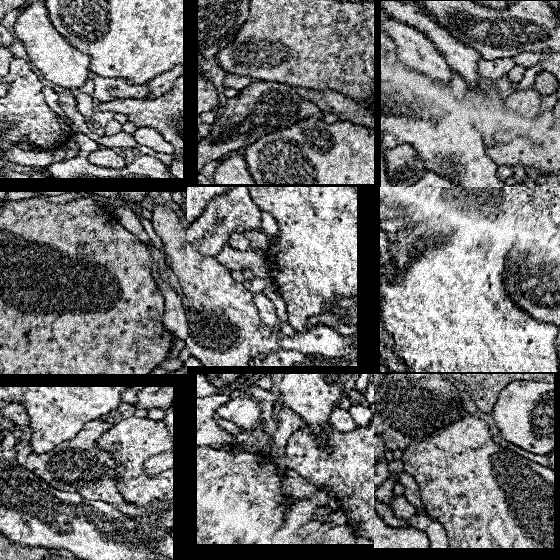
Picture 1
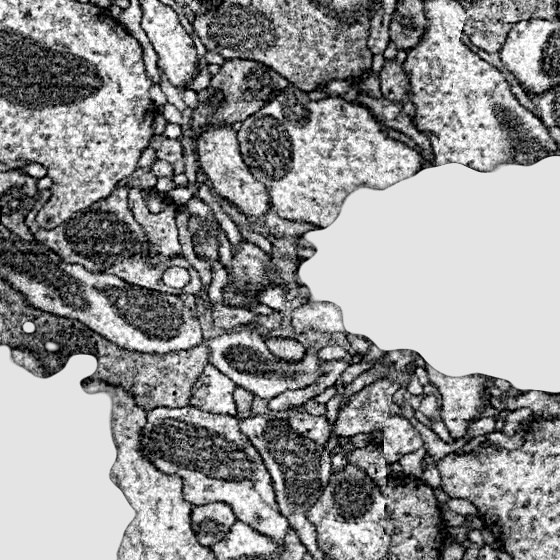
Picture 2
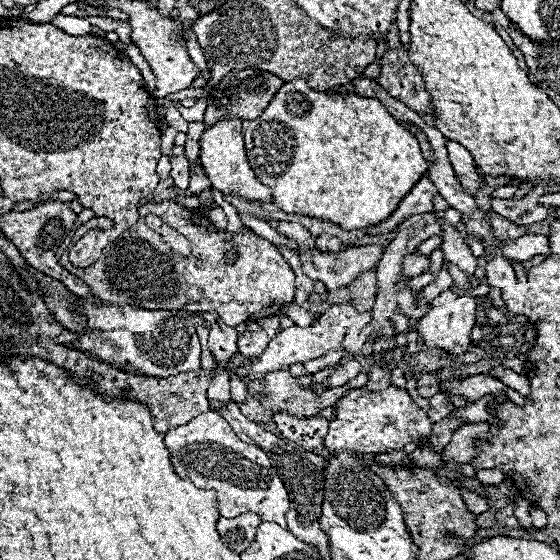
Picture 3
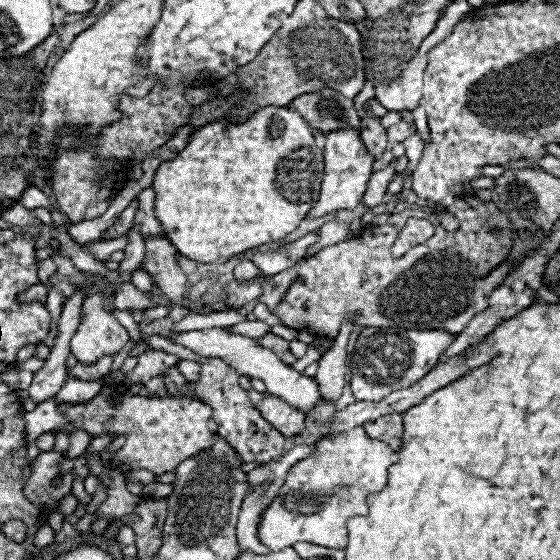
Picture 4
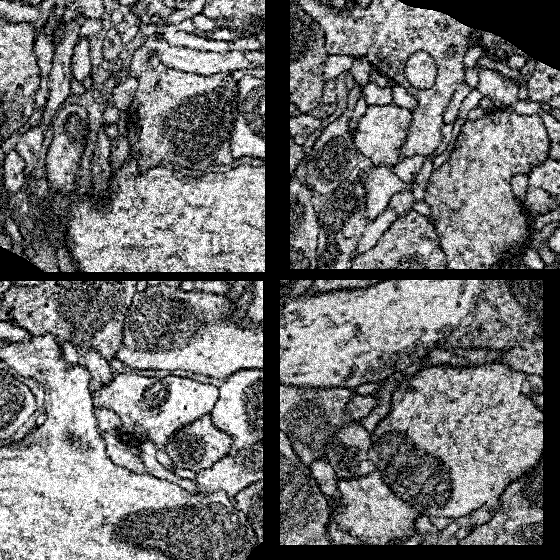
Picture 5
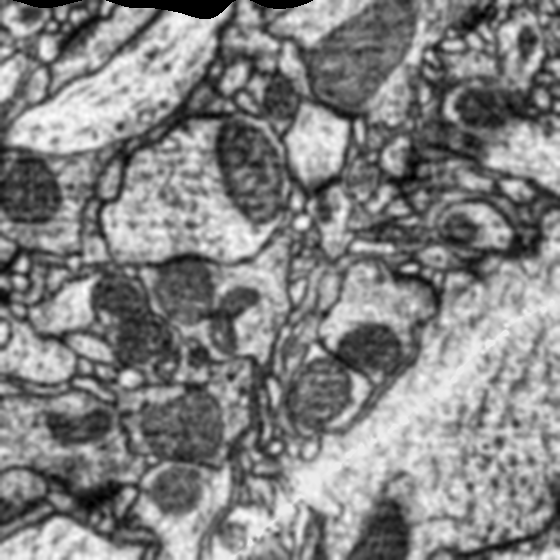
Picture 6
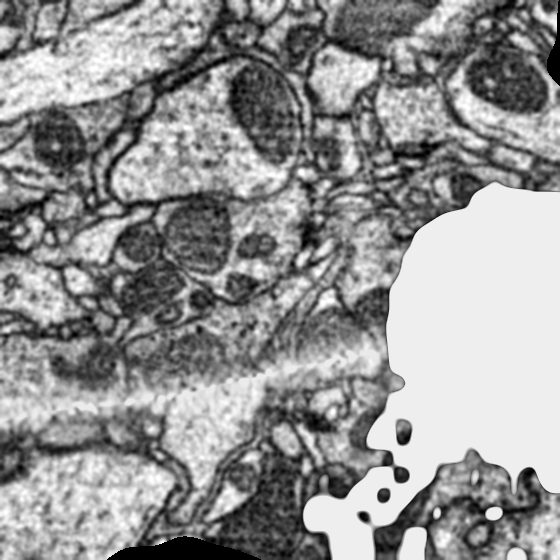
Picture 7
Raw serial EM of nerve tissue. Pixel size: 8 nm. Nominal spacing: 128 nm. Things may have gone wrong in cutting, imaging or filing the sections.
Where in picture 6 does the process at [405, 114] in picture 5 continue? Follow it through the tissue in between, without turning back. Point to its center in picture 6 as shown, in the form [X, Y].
[72, 310]

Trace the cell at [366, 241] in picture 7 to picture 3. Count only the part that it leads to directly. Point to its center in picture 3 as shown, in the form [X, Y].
[137, 267]

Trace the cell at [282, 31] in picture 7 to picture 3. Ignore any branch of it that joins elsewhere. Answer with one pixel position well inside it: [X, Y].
[246, 93]

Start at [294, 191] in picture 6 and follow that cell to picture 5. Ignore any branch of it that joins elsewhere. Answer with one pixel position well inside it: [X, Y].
[423, 526]

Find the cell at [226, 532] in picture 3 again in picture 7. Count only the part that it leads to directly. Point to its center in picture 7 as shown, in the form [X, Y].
[266, 532]

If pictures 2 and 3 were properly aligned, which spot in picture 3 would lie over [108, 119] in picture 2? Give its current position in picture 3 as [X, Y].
[122, 148]

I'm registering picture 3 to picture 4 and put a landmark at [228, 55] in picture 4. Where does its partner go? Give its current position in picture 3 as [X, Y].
[336, 22]

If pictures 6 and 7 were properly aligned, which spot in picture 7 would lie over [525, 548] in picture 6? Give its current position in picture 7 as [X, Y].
[520, 522]

